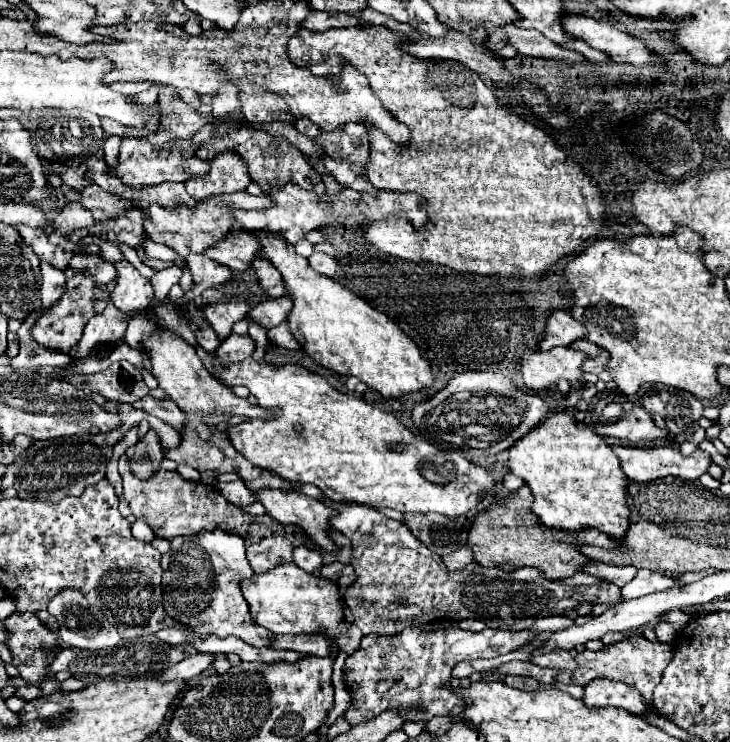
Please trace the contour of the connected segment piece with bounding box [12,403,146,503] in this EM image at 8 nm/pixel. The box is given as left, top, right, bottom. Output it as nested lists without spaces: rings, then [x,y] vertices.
[[[122,403],[118,407],[118,415],[122,417],[122,427],[118,427],[118,431],[110,431],[106,435],[78,435],[78,437],[74,435],[74,437],[62,437],[62,439],[54,439],[54,441],[34,441],[12,463],[12,465],[24,467],[16,475],[18,477],[18,483],[16,483],[18,497],[20,499],[36,499],[38,495],[42,495],[40,491],[44,491],[44,499],[48,503],[58,503],[58,499],[78,497],[78,495],[82,495],[82,491],[86,487],[102,481],[106,475],[106,465],[112,457],[114,445],[120,439],[124,439],[126,431],[136,427],[146,417],[144,411],[134,409],[128,403]]]

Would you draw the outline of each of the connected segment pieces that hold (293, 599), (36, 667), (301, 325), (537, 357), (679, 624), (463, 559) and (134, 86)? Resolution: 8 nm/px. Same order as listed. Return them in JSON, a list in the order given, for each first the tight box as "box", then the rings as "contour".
[{"box":[242,563,344,635],"contour":[[[294,563],[276,565],[262,575],[254,573],[250,579],[242,581],[242,593],[250,605],[252,619],[276,635],[332,631],[344,619],[338,583],[306,573]]]},{"box":[4,613,58,683],"contour":[[[12,613],[4,619],[6,633],[8,633],[8,649],[12,653],[12,665],[20,671],[20,677],[26,683],[42,683],[54,679],[54,673],[50,671],[52,661],[58,657],[58,635],[52,633],[34,613]]]},{"box":[254,231,434,397],"contour":[[[256,231],[254,237],[262,243],[260,257],[270,259],[270,263],[280,271],[286,293],[294,301],[286,320],[290,332],[316,363],[340,375],[358,377],[384,397],[400,397],[410,391],[432,387],[434,375],[430,361],[386,315],[370,307],[362,297],[354,295],[334,279],[314,273],[306,257],[298,255],[294,245],[284,239],[266,235],[266,231]]]},{"box":[520,347,584,389],"contour":[[[554,347],[546,353],[524,351],[520,361],[520,375],[528,389],[556,385],[556,381],[560,379],[578,383],[582,379],[580,367],[584,359],[584,353],[574,351],[570,347]]]},{"box":[666,611,692,631],"contour":[[[670,611],[666,617],[668,617],[666,621],[668,621],[668,623],[672,623],[676,631],[680,631],[682,627],[686,627],[686,623],[692,619],[690,615],[686,615],[686,613],[682,613],[682,611]]]},{"box":[442,547,472,571],"contour":[[[462,547],[460,551],[443,556],[442,561],[449,571],[454,571],[458,567],[464,567],[472,561],[472,551],[468,547]]]},{"box":[109,82,150,95],"contour":[[[116,82],[109,85],[110,88],[116,92],[124,95],[134,95],[148,89],[150,83],[122,83]]]}]

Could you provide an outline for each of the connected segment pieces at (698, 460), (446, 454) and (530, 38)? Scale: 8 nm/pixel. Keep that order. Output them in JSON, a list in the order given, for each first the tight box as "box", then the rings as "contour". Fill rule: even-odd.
[{"box":[612,445,712,483],"contour":[[[616,445],[616,447],[612,447],[612,451],[618,455],[624,475],[630,481],[638,481],[638,483],[652,481],[652,479],[666,477],[666,475],[682,477],[682,479],[698,479],[702,473],[706,473],[708,465],[712,463],[710,455],[700,449],[696,449],[690,457],[682,455],[676,447],[620,447],[620,445]]]},{"box":[208,351,494,517],"contour":[[[216,351],[208,355],[214,359],[214,375],[222,383],[246,385],[262,409],[282,411],[282,415],[276,415],[274,419],[252,419],[240,425],[230,425],[226,429],[230,431],[230,443],[234,443],[234,449],[250,459],[250,463],[258,463],[258,467],[278,471],[278,475],[290,481],[314,483],[328,499],[334,501],[356,501],[370,507],[388,507],[400,513],[442,513],[446,517],[460,517],[478,505],[478,499],[484,491],[494,493],[494,479],[488,469],[470,463],[458,453],[430,445],[404,427],[392,413],[382,411],[350,393],[340,393],[338,389],[330,387],[324,377],[308,371],[298,363],[274,365],[250,357],[242,363],[230,363],[230,367],[222,367],[222,363],[218,363]],[[296,423],[302,425],[302,433],[294,429]]]},{"box":[502,25,584,65],"contour":[[[504,25],[502,31],[506,33],[506,43],[510,47],[514,47],[522,55],[554,59],[554,61],[568,63],[568,65],[574,65],[574,63],[582,63],[584,61],[584,57],[580,53],[560,49],[558,45],[554,45],[552,41],[548,41],[544,35],[540,35],[540,31],[518,29],[518,27],[512,27],[512,25]]]}]

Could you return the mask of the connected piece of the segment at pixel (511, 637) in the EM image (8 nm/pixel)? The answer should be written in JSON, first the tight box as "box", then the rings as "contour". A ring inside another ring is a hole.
{"box":[344,627,538,725],"contour":[[[406,627],[406,631],[398,635],[364,635],[360,647],[346,659],[346,673],[344,673],[344,685],[352,693],[352,701],[348,709],[344,711],[344,717],[350,725],[364,723],[374,719],[386,709],[396,709],[406,715],[406,721],[414,723],[428,723],[432,717],[438,715],[450,715],[456,705],[462,705],[462,697],[455,693],[450,683],[450,671],[452,667],[462,659],[492,659],[498,655],[504,655],[508,651],[514,651],[516,647],[528,643],[538,633],[532,631],[504,631],[504,629],[492,629],[486,627],[480,633],[462,631],[460,627],[448,627],[448,629],[436,629],[426,631],[422,627]],[[422,703],[422,711],[414,711],[414,707]]]}

